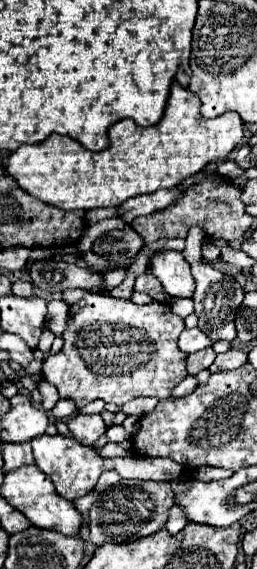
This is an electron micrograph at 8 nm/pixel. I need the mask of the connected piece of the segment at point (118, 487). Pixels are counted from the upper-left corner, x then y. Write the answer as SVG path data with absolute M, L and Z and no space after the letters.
M119 480L117 484L109 486L103 494L97 496L97 500L93 502L91 510L89 510L89 528L91 528L91 542L95 546L103 546L107 542L111 544L123 544L123 542L131 542L137 538L145 538L149 534L155 534L163 528L163 524L167 522L167 514L169 508L173 506L173 490L169 482L143 482L143 480Z

